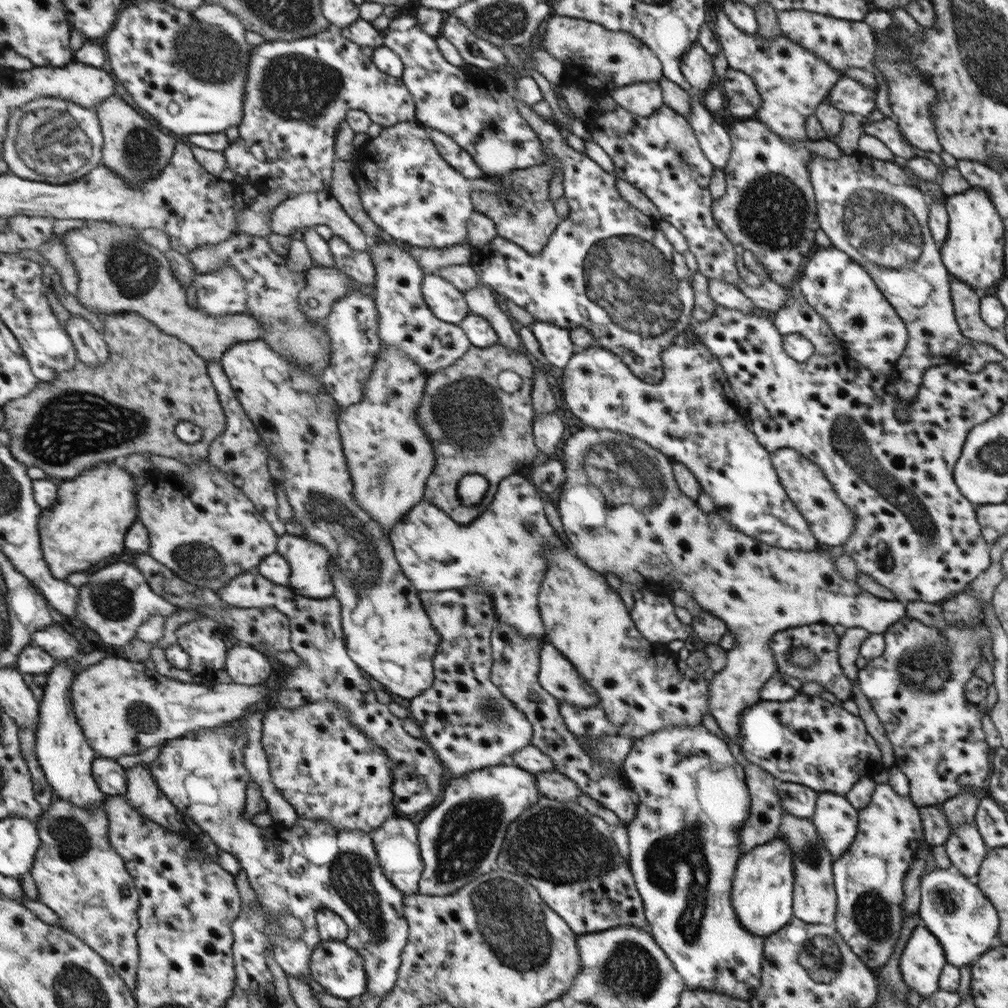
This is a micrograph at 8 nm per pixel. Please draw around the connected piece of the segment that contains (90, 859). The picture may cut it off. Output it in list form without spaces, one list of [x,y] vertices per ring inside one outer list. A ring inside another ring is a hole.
[[[56,797],[54,805],[38,820],[42,847],[38,850],[32,875],[39,890],[39,899],[53,908],[62,917],[62,926],[90,943],[104,958],[115,964],[128,987],[137,996],[141,946],[139,932],[142,928],[139,911],[143,906],[136,879],[128,869],[126,859],[112,844],[110,830],[112,821],[104,804],[94,809],[80,807],[68,799]]]

